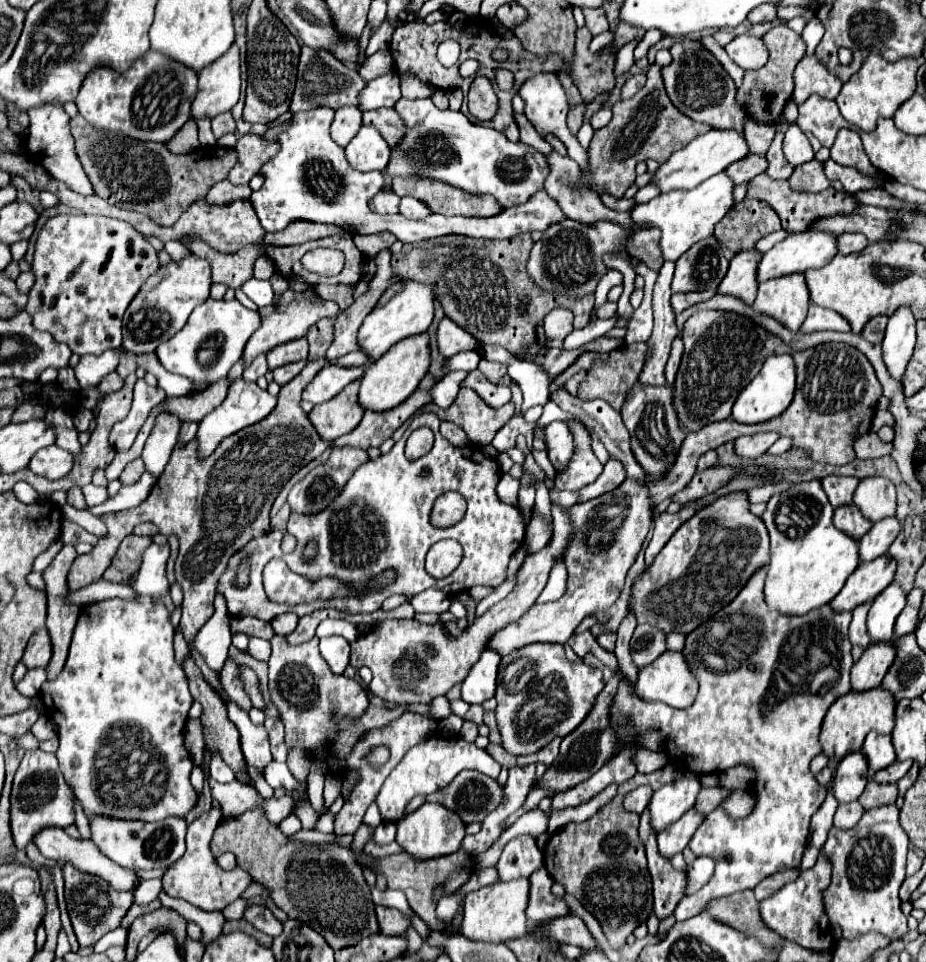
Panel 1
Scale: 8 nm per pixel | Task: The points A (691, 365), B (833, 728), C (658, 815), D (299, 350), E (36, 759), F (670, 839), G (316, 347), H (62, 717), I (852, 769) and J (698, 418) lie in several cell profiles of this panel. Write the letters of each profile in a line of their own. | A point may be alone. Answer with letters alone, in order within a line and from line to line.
A J
B
C
D
E
F
G
H
I

